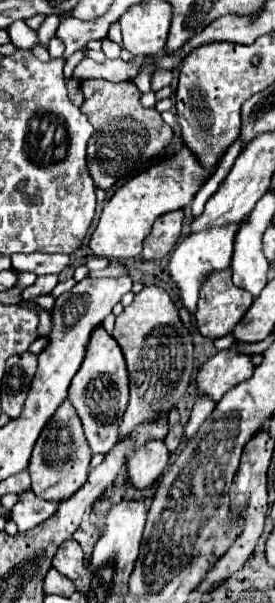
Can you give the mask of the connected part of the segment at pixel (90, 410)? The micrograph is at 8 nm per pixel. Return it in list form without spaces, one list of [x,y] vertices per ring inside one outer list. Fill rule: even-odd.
[[[99,326],[91,334],[87,356],[69,386],[69,400],[79,412],[79,418],[83,422],[85,436],[93,454],[107,454],[117,444],[119,424],[127,408],[127,396],[129,396],[129,380],[127,380],[127,368],[125,368],[121,348],[103,330],[103,326]]]

